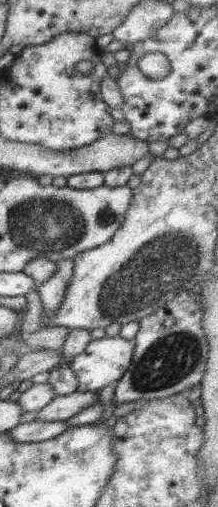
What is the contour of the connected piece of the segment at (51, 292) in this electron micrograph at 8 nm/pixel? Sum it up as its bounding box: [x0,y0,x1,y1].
[36,259,73,317]

